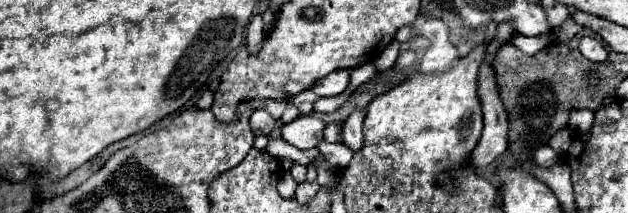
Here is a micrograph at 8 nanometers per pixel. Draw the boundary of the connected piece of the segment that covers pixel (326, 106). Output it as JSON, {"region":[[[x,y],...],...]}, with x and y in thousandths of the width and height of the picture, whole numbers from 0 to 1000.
{"region":[[[541,441],[541,451],[529,451],[529,460],[510,460],[503,488],[500,488],[500,507],[503,507],[503,526],[516,526],[516,535],[522,535],[522,526],[532,526],[532,516],[538,516],[545,488],[548,488],[548,441]]]}

